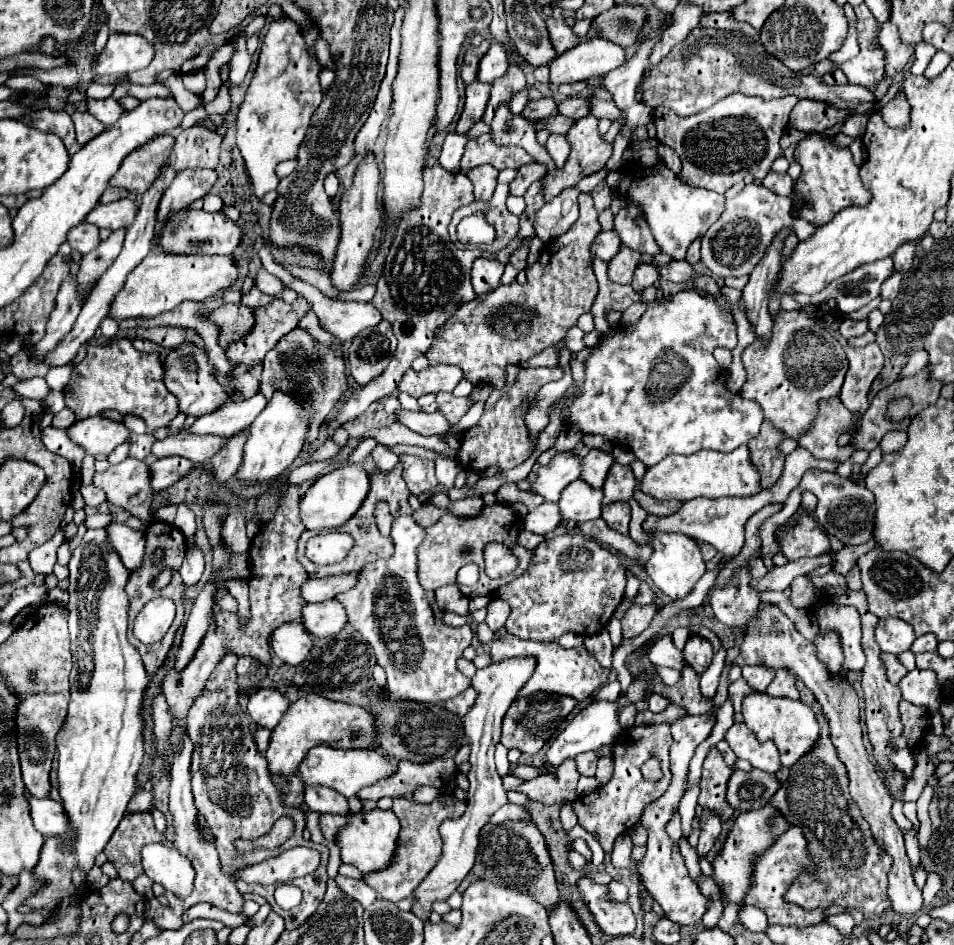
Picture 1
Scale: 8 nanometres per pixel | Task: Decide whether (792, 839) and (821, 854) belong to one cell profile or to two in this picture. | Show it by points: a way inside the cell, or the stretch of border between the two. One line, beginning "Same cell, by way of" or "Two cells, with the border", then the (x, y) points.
Two cells, with the border (791, 826), (800, 827), (807, 843), (809, 858), (812, 858), (812, 861), (817, 865), (816, 872), (802, 873), (793, 880), (792, 884)

